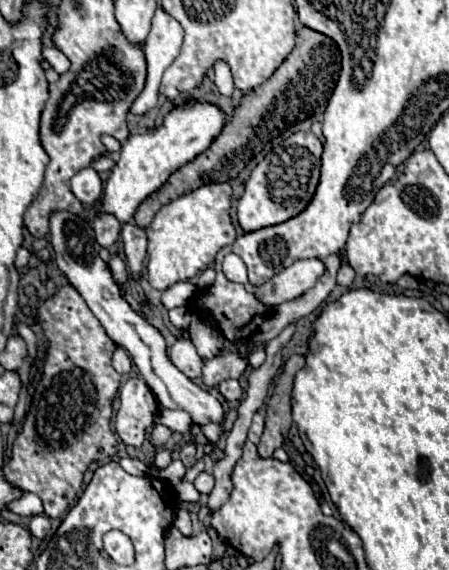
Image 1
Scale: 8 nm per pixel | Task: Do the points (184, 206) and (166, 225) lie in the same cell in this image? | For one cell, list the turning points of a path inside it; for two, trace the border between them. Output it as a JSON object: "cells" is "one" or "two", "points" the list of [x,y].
{"cells":"one","points":[[166,222]]}

